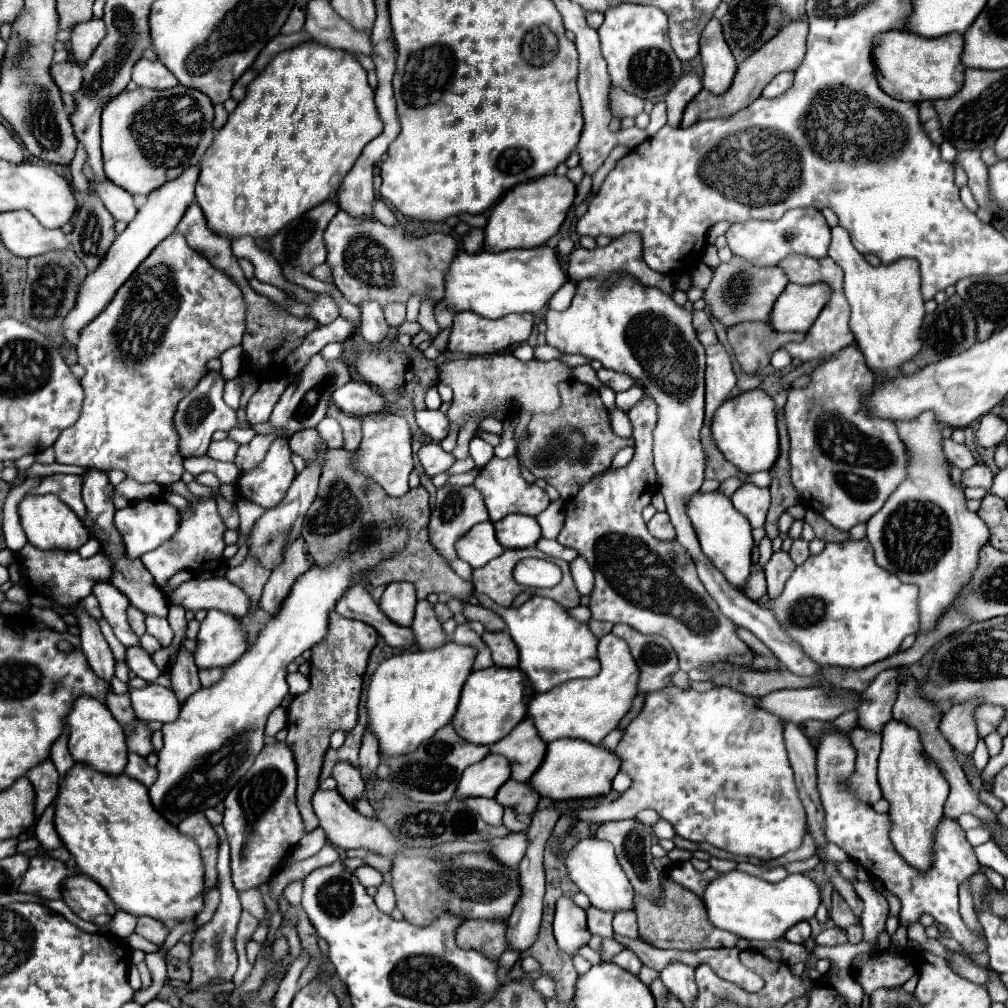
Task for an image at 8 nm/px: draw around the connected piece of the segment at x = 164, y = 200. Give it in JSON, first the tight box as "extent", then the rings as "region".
{"extent":[61,166,197,340],"region":[[[191,166],[191,168],[187,168],[187,172],[183,172],[183,176],[179,176],[179,180],[171,180],[171,184],[163,184],[163,188],[157,188],[155,192],[149,194],[145,206],[139,208],[137,216],[115,238],[115,242],[111,244],[111,248],[103,256],[99,268],[95,268],[95,272],[89,272],[85,276],[85,280],[81,282],[75,308],[65,316],[65,320],[61,324],[61,330],[67,338],[73,340],[75,336],[79,336],[79,332],[93,320],[93,316],[97,316],[111,302],[115,292],[137,270],[137,266],[151,254],[151,250],[159,242],[163,242],[169,234],[175,232],[181,216],[185,214],[185,208],[195,198],[195,194],[193,194],[195,182],[197,182],[197,166]]]}

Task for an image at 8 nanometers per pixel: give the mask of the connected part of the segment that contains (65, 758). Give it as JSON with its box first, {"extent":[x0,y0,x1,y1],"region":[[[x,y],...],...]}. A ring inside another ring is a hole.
{"extent":[51,728,75,776],"region":[[[65,728],[65,732],[63,732],[63,734],[57,738],[57,742],[53,742],[53,746],[51,746],[51,760],[55,762],[57,772],[59,772],[61,776],[65,776],[65,774],[69,772],[69,768],[75,764],[73,756],[71,756],[69,750],[67,750],[67,740],[69,740],[69,734],[67,734],[67,728]]]}

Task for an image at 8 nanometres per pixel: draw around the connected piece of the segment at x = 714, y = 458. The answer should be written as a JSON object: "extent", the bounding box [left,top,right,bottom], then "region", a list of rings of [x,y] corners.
{"extent":[703,438,739,480],"region":[[[711,438],[703,440],[703,446],[705,446],[705,452],[707,452],[707,470],[705,470],[705,476],[707,478],[713,478],[713,480],[727,480],[731,476],[737,476],[739,478],[739,470],[725,460],[725,456],[717,450],[717,446],[713,444]]]}

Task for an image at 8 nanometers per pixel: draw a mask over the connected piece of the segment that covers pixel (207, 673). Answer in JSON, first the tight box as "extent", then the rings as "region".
{"extent":[199,668,223,688],"region":[[[213,668],[213,670],[201,670],[199,672],[199,678],[201,678],[201,684],[203,688],[219,682],[223,678],[223,668]]]}

